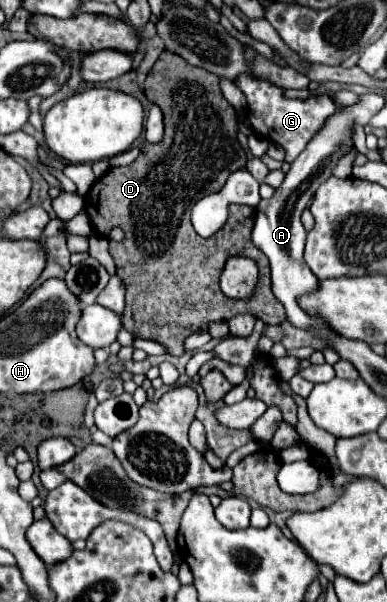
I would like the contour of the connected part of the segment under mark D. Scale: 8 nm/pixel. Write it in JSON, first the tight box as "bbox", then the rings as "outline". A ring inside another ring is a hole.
{"bbox":[85,51,285,355],"outline":[[[163,51],[147,73],[145,95],[163,109],[163,141],[147,147],[131,165],[109,169],[85,195],[85,211],[101,237],[107,237],[113,227],[121,227],[125,233],[123,241],[109,241],[117,275],[127,287],[123,327],[135,337],[167,345],[169,355],[183,355],[183,341],[191,333],[209,331],[211,321],[229,321],[239,313],[261,317],[267,325],[285,321],[283,305],[271,293],[269,261],[251,243],[257,209],[231,205],[227,223],[207,241],[199,239],[189,219],[189,207],[197,201],[197,195],[219,191],[227,175],[247,165],[245,151],[235,137],[237,113],[223,97],[219,77],[189,65],[177,53]],[[199,241],[203,243],[201,247],[197,245]],[[195,247],[199,257],[203,253],[203,263],[197,263]],[[231,255],[247,255],[259,265],[257,293],[249,301],[233,301],[219,291],[219,273],[223,271],[223,261]],[[155,257],[167,257],[167,263],[151,267],[149,261]]]}

